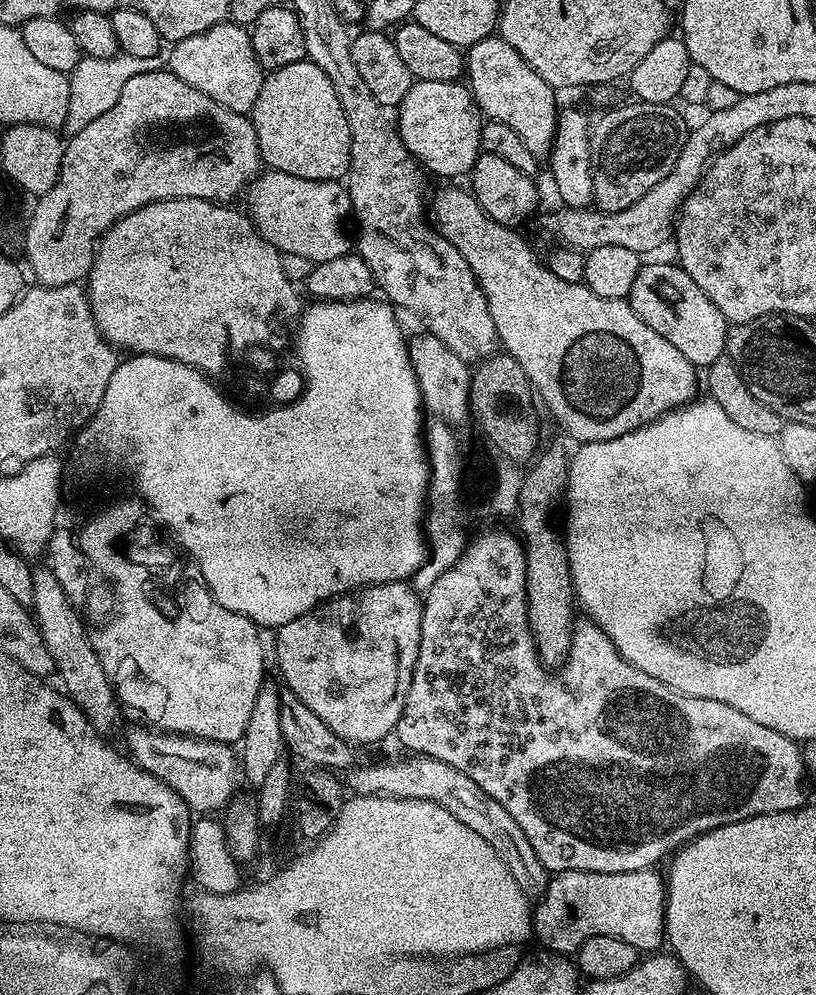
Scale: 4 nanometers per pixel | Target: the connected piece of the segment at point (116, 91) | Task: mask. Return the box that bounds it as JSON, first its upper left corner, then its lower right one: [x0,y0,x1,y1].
[63,53,167,135]

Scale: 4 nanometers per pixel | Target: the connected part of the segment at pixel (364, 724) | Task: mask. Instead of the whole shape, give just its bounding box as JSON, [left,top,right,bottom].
[275,582,422,746]

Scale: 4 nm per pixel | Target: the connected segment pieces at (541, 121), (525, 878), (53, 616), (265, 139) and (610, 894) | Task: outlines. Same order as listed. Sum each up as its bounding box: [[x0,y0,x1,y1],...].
[[465,34,557,158],[346,754,546,894],[30,566,116,734],[250,58,350,181],[532,867,666,954]]

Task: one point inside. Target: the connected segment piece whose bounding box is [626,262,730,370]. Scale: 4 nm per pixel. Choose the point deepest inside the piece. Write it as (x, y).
(665, 297)

